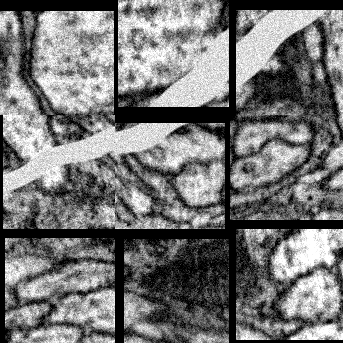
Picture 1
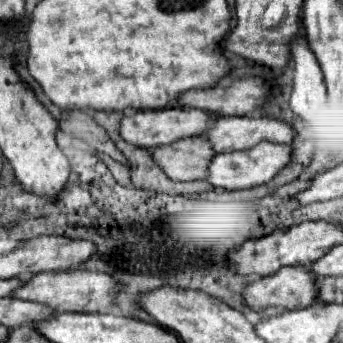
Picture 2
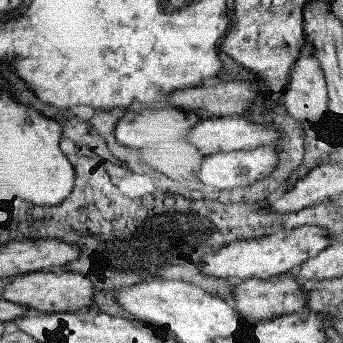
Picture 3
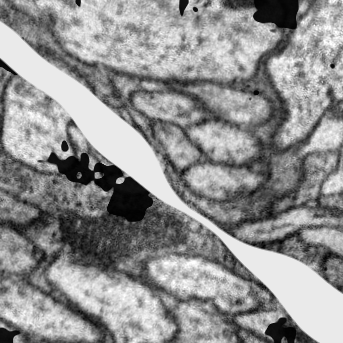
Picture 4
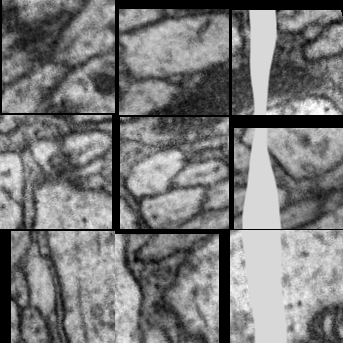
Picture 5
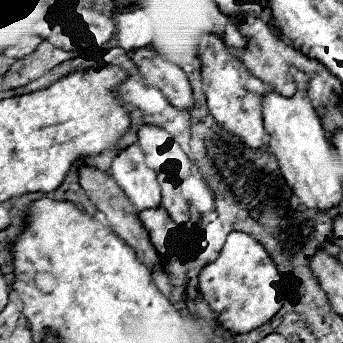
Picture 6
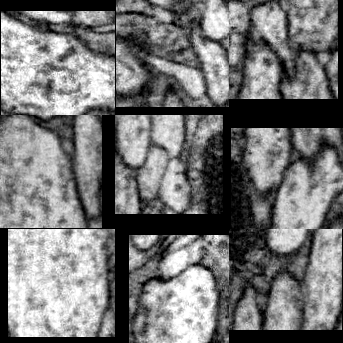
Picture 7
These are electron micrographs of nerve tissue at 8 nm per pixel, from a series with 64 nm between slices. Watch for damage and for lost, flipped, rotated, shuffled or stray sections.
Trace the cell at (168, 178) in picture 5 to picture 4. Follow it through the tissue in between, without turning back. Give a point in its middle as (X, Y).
(215, 182)

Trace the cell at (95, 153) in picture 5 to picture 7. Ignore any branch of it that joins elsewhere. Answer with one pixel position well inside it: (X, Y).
(218, 72)

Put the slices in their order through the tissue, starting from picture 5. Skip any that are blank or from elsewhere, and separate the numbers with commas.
5, 6, 7, 4, 3, 2, 1

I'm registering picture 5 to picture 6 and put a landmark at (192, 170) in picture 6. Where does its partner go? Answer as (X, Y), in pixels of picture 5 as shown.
(173, 153)

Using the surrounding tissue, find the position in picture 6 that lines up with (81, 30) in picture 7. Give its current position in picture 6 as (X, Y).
(13, 93)

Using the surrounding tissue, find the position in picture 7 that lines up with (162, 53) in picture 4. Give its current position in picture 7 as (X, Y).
(56, 217)

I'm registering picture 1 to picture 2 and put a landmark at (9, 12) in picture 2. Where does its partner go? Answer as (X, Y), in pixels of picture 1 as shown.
(4, 17)

